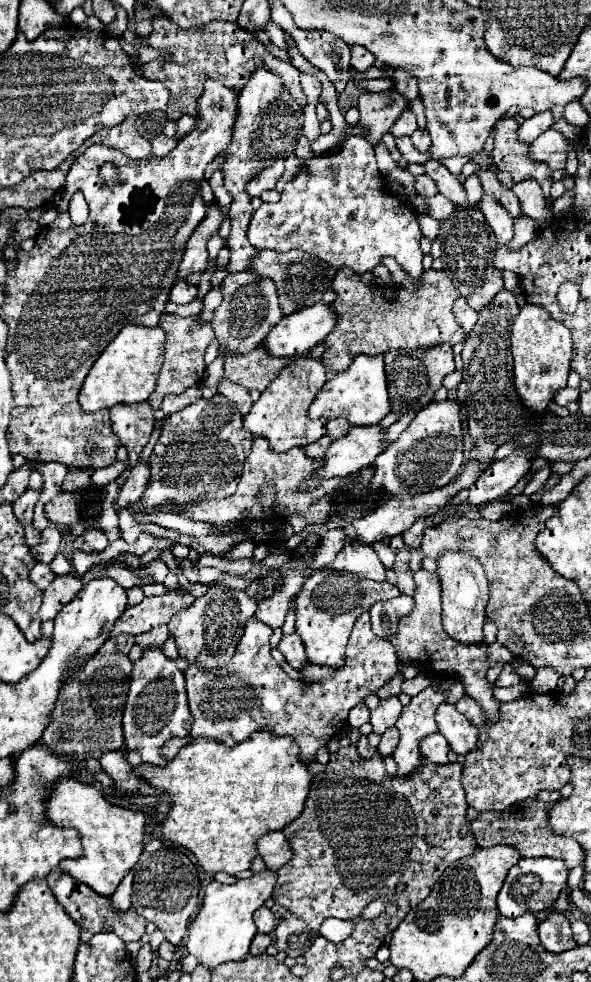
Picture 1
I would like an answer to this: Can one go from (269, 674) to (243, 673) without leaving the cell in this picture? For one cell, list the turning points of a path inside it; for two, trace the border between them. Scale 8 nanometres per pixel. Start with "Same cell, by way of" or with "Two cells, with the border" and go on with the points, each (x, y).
Same cell, by way of (255, 680)

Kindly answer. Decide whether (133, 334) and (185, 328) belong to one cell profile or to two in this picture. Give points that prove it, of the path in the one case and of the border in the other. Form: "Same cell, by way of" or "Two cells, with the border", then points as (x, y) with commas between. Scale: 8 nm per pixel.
Two cells, with the border (148, 400), (148, 397), (156, 388), (156, 381), (163, 365), (163, 354), (166, 346), (166, 332), (162, 327), (158, 326)

